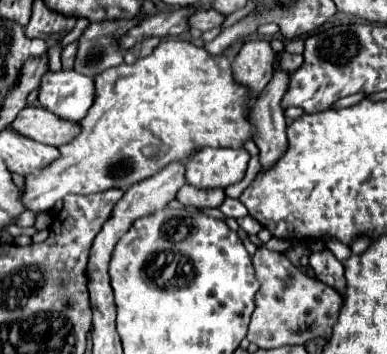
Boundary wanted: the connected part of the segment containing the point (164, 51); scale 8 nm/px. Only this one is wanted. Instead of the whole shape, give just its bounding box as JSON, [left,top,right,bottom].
[21,39,253,213]

